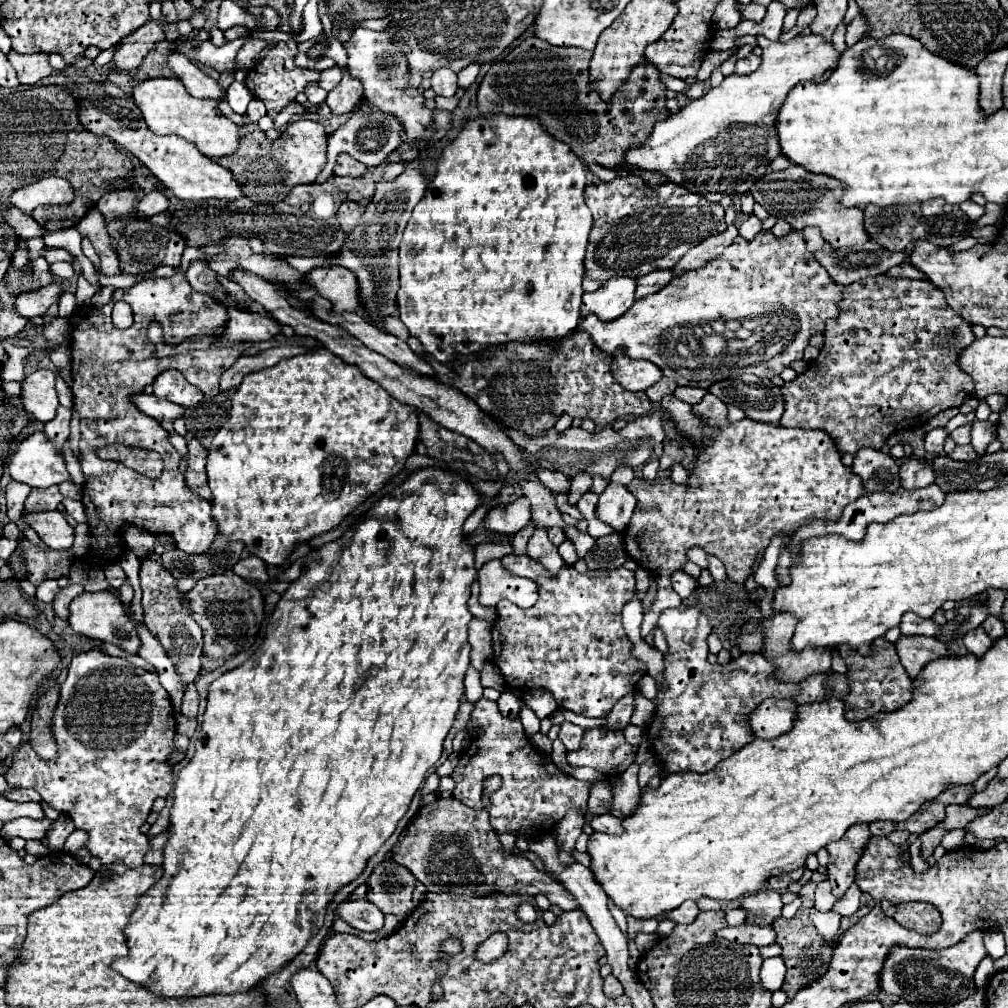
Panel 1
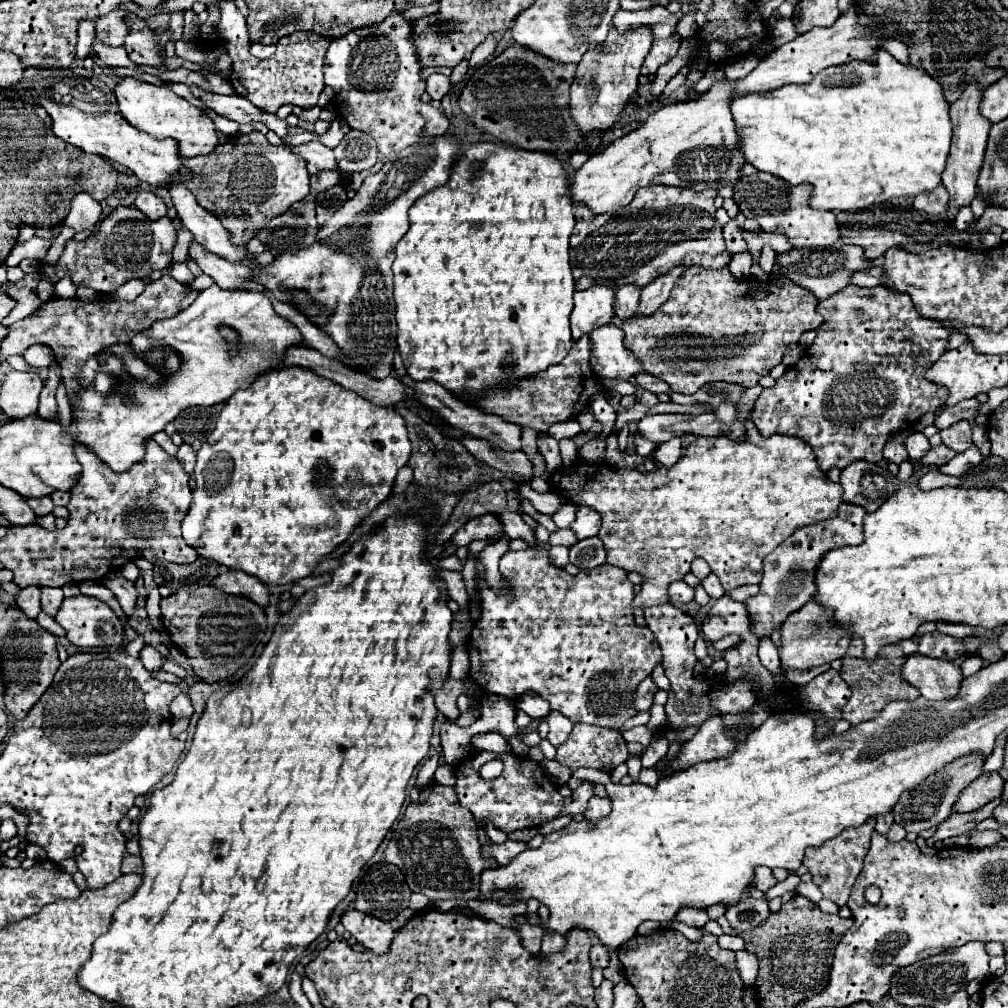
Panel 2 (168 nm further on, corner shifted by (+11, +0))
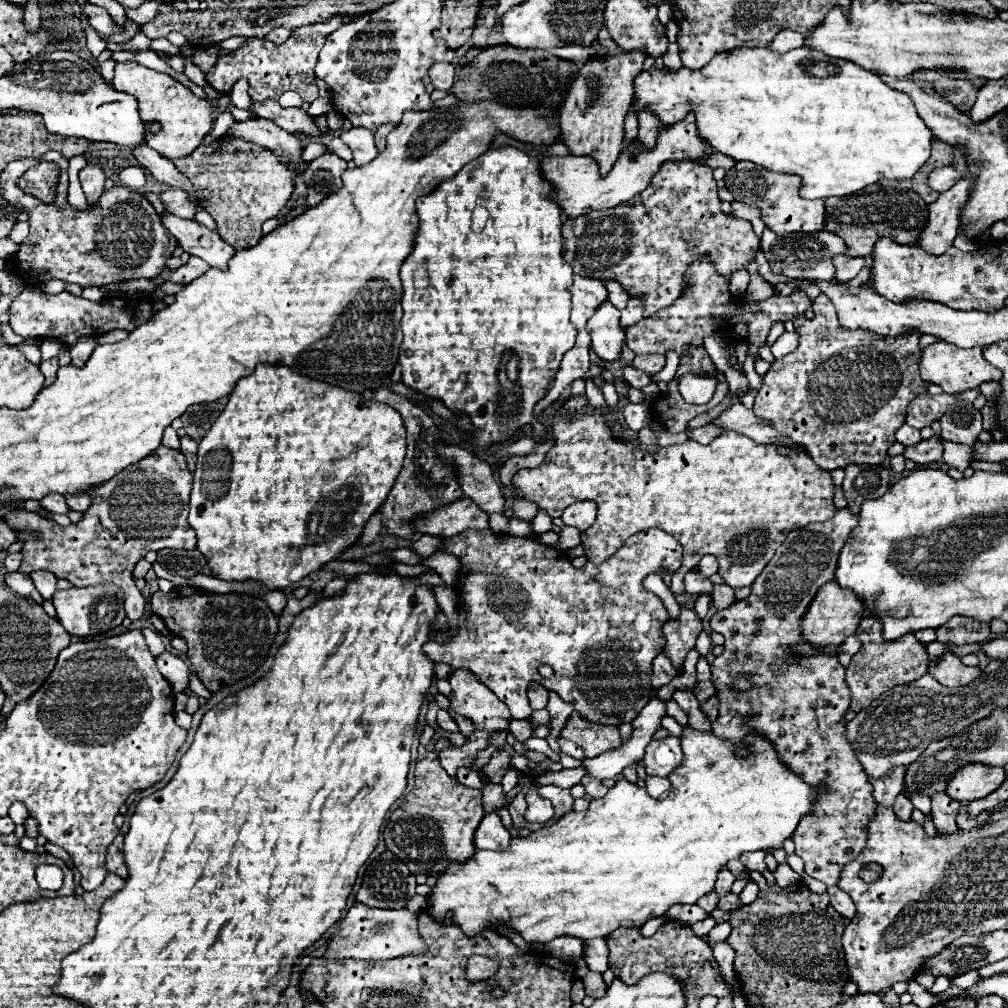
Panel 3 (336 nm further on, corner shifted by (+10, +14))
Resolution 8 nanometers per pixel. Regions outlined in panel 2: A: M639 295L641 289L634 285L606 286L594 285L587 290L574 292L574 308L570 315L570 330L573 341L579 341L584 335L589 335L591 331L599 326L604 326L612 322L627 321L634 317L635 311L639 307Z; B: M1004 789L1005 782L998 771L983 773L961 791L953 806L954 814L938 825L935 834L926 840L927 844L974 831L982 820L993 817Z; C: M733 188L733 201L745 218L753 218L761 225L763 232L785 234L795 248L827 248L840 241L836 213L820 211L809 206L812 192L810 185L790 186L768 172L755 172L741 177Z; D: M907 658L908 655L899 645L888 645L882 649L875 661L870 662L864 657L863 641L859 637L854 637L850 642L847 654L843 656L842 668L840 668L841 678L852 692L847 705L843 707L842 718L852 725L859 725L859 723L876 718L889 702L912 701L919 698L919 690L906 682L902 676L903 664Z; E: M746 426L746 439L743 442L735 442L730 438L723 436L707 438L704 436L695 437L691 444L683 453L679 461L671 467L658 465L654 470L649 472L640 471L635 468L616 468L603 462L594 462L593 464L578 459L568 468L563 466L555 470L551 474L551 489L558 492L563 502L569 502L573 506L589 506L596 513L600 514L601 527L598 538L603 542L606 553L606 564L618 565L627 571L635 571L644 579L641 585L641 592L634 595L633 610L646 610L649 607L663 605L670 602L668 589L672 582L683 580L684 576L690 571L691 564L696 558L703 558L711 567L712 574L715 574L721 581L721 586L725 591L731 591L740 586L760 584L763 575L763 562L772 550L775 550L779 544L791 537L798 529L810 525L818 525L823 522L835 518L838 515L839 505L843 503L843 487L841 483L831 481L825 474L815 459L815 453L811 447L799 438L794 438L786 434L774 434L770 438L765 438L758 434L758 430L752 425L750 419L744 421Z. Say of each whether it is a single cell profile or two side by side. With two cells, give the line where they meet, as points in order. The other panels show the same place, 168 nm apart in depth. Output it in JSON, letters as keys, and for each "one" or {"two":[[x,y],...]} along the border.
{"A":{"two":[[614,287],[613,310],[616,319]]},"B":{"two":[[999,797],[995,797],[973,811],[954,813]]},"C":"one","D":"one","E":"one"}

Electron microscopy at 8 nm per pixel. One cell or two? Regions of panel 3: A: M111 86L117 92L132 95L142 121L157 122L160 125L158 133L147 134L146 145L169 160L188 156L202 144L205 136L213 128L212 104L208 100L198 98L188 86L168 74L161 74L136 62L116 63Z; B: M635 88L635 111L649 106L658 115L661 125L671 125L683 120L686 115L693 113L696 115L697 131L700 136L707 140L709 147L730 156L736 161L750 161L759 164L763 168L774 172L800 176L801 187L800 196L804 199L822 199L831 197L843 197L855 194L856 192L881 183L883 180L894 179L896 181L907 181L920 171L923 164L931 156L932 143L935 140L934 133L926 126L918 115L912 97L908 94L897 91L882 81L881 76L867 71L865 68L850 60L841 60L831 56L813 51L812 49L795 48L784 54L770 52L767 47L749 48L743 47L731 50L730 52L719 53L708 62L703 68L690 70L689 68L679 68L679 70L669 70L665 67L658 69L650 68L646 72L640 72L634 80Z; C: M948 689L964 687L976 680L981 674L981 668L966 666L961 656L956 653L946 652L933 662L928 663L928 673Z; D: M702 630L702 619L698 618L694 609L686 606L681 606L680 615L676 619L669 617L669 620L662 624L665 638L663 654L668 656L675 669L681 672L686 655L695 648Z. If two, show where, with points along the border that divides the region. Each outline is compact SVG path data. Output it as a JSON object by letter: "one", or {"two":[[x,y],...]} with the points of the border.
{"A":"one","B":"one","C":"one","D":"one"}

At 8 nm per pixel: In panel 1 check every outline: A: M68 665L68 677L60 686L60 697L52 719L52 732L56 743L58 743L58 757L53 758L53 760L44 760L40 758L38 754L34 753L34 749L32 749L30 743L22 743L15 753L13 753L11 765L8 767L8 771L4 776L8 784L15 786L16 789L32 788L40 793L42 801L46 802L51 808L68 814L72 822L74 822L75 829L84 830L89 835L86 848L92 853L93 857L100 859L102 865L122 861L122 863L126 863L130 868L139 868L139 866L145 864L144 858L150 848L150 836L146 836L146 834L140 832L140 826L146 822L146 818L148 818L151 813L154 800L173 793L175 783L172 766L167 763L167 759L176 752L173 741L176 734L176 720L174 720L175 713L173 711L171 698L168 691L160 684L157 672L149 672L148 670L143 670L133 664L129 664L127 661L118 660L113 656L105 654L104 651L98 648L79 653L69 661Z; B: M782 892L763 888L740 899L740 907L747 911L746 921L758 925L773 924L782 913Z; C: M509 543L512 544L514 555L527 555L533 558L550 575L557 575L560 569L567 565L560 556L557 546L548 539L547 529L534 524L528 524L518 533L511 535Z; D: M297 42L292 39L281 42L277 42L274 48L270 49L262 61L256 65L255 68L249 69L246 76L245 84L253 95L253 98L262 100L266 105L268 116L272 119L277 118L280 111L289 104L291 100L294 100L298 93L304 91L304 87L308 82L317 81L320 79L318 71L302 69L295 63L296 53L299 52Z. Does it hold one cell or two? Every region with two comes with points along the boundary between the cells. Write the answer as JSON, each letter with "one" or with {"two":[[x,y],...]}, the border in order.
{"A":"one","B":"one","C":{"two":[[536,526],[526,542],[527,554]]},"D":"one"}

